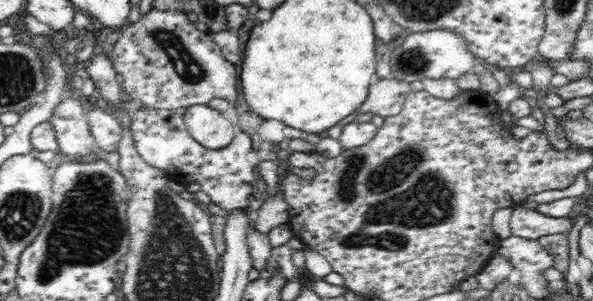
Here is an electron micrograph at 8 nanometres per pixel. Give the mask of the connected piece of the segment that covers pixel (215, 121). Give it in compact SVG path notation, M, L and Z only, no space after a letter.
M207 104L188 105L181 113L190 134L204 148L224 148L234 140L232 122L216 108Z

